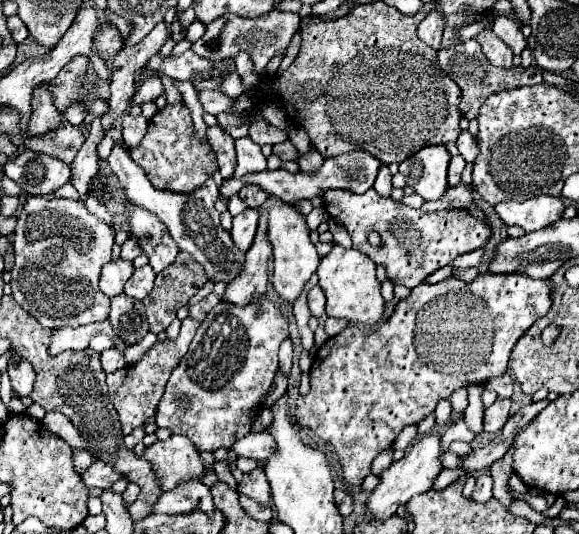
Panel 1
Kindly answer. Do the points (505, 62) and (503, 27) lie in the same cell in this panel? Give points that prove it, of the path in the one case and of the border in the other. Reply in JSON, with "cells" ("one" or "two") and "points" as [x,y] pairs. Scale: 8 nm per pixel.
{"cells":"two","points":[[492,27],[493,32],[497,35],[497,38],[499,38],[499,40],[502,40],[512,50],[512,53],[514,55]]}

